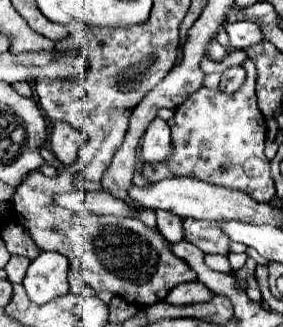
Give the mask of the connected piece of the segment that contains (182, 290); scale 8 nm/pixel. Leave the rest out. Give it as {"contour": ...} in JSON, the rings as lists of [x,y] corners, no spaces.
{"contour":[[[189,281],[189,283],[181,283],[177,285],[167,297],[167,303],[173,305],[191,305],[191,303],[209,303],[215,297],[215,293],[205,287],[201,281]]]}

